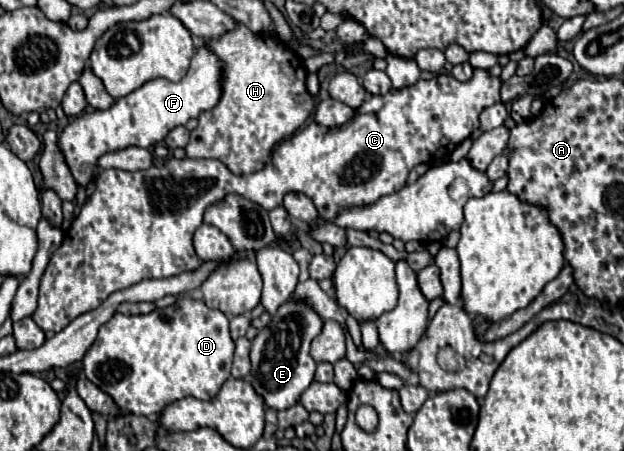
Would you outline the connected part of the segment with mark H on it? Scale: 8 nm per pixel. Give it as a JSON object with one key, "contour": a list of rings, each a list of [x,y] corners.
{"contour":[[[235,22],[235,28],[219,38],[205,42],[207,50],[213,52],[221,62],[221,98],[213,110],[199,114],[199,126],[191,132],[191,140],[185,148],[189,158],[215,158],[221,160],[233,174],[251,174],[261,170],[269,160],[275,144],[291,136],[313,112],[315,102],[307,92],[305,78],[307,70],[301,66],[301,56],[285,46],[277,36],[269,32],[255,34],[245,24]]]}

